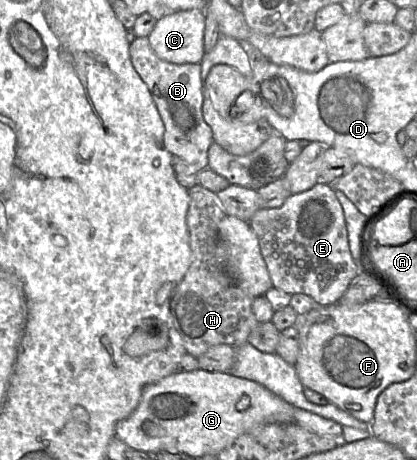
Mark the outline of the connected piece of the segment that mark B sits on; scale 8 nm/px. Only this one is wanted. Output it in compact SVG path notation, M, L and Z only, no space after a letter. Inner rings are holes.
M130 33L129 54L132 65L146 84L164 124L164 147L179 156L195 173L208 167L208 149L213 133L203 118L203 81L201 64L174 64L160 59L152 50L148 37L135 37Z

